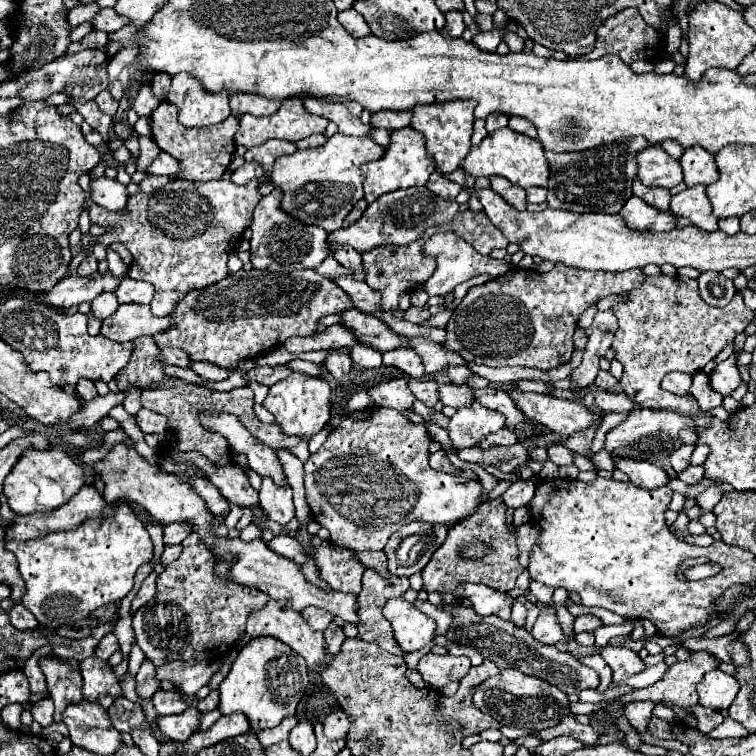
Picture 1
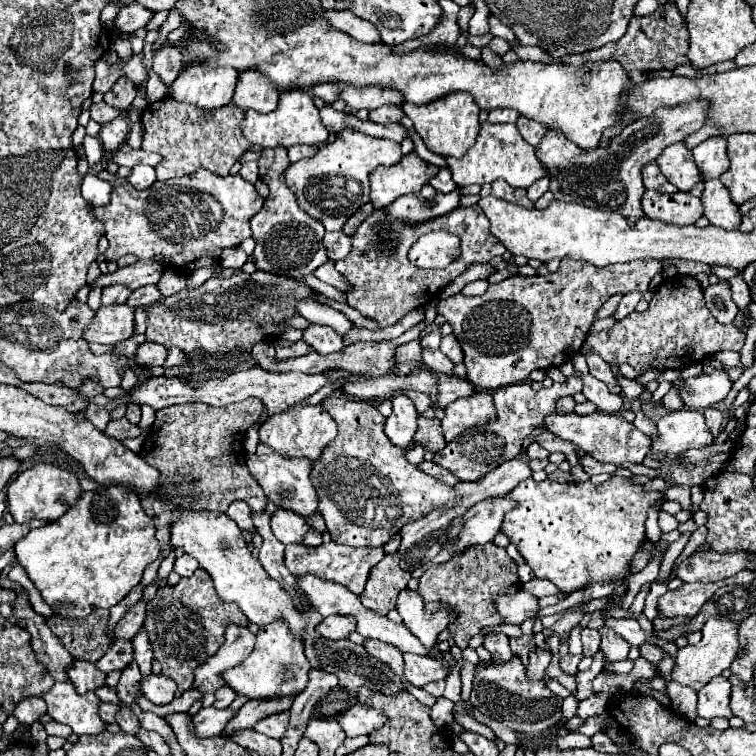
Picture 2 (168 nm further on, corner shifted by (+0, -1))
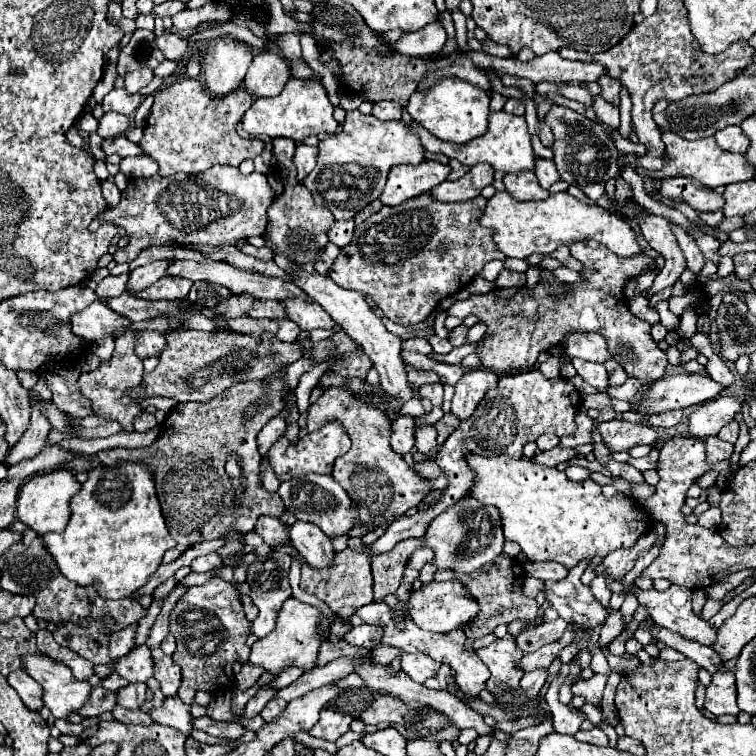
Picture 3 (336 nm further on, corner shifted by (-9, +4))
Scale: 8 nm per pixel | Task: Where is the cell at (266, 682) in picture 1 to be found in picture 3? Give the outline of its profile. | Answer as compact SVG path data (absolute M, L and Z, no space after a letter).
M289 597L277 615L275 629L267 637L257 639L251 645L249 661L253 665L265 667L265 671L275 673L275 675L285 671L291 665L297 665L297 667L311 671L315 667L315 661L317 661L317 653L319 653L319 645L323 641L323 633L329 629L331 629L331 619L327 615L323 615L317 607L311 607L307 603L301 603L295 597Z

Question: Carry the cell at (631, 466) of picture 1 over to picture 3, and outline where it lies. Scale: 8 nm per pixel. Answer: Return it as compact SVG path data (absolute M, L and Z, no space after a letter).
M609 421L599 425L599 433L607 447L615 451L629 451L635 445L653 445L659 435L653 427L641 423L627 423L627 421Z

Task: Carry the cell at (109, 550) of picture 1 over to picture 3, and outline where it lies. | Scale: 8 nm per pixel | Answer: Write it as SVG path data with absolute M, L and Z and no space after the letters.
M97 465L71 499L71 519L63 533L47 533L43 541L61 573L77 583L91 585L103 599L123 599L137 593L157 571L163 553L175 547L165 525L147 465Z

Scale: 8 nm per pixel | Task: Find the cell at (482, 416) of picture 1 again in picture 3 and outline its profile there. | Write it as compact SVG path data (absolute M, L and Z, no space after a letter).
M469 369L455 385L451 413L457 415L461 421L471 417L483 395L497 383L497 379L499 375L491 369Z

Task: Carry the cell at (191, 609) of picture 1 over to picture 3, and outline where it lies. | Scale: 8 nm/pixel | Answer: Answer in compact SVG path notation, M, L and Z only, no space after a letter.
M221 577L209 579L201 587L189 587L189 591L175 605L169 627L177 639L177 649L173 661L181 667L183 679L179 687L179 697L183 703L191 705L197 691L219 693L233 679L233 663L247 663L251 649L247 647L249 621L245 619L239 591Z

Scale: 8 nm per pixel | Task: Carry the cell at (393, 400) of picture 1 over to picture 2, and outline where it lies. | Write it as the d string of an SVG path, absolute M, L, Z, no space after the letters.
M396 394L390 398L392 414L386 418L386 436L396 446L408 446L416 434L418 412L414 402L406 394Z

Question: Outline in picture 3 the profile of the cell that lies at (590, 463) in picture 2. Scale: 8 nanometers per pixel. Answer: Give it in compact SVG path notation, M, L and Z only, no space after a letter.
M609 461L607 469L609 469L615 477L619 477L619 479L623 479L623 481L629 481L629 483L643 483L643 481L645 481L643 475L641 475L641 471L635 471L635 469L633 469L631 465L627 465L627 463Z

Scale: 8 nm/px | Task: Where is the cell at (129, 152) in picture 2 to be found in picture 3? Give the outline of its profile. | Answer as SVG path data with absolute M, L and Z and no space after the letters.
M109 137L109 139L103 139L103 143L101 143L101 151L105 153L105 155L119 155L119 157L127 157L127 155L141 155L143 151L141 151L141 147L139 145L135 145L135 143L131 143L131 141L127 141L127 137Z

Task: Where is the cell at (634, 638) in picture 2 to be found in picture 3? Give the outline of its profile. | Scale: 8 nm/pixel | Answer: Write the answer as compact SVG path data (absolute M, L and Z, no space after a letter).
M641 623L643 629L651 631L651 635L659 637L659 641L663 641L665 645L681 651L685 657L693 659L695 663L699 663L703 669L707 669L711 675L715 675L717 671L723 669L723 661L719 655L715 655L713 647L705 647L705 645L699 645L695 641L689 641L685 637L679 637L679 633L671 633L669 629L657 629L657 627L647 627L645 623Z

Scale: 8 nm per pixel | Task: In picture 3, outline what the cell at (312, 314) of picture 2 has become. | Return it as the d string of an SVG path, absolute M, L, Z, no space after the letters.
M203 259L199 263L195 261L175 261L169 269L167 275L177 275L177 277L185 277L191 281L209 281L209 283L219 283L223 287L227 287L231 293L251 293L255 299L275 299L275 301L283 301L287 297L299 297L299 299L307 299L311 301L295 283L291 281L283 281L277 277L265 277L257 271L245 271L245 269L237 269L225 261L211 261L211 259Z

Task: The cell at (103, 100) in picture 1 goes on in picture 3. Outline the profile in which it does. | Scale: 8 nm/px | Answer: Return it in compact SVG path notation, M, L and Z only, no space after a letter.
M139 69L139 71L131 71L129 75L125 75L125 89L127 93L137 93L141 87L145 87L151 79L153 79L153 71L151 69Z

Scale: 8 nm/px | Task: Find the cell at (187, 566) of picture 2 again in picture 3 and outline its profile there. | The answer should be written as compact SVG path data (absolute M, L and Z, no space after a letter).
M209 553L209 555L197 557L197 559L193 561L191 569L197 571L197 573L207 573L207 571L213 571L213 569L221 567L221 563L223 563L223 561L221 561L221 557L219 557L217 553Z

